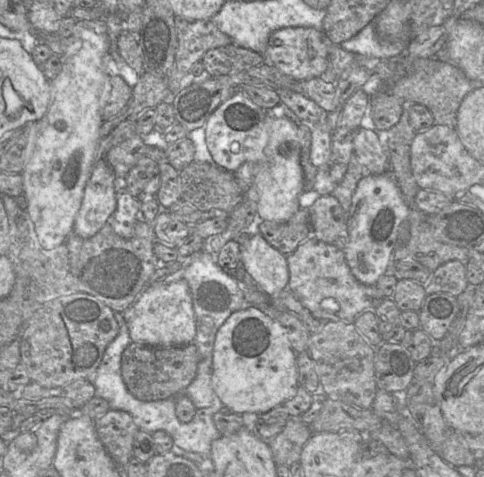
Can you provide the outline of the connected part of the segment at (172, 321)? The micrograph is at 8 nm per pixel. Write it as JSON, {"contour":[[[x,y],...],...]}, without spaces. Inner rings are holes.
{"contour":[[[182,278],[169,284],[147,286],[133,303],[132,322],[128,326],[133,343],[149,347],[192,344],[196,320],[187,281]]]}

